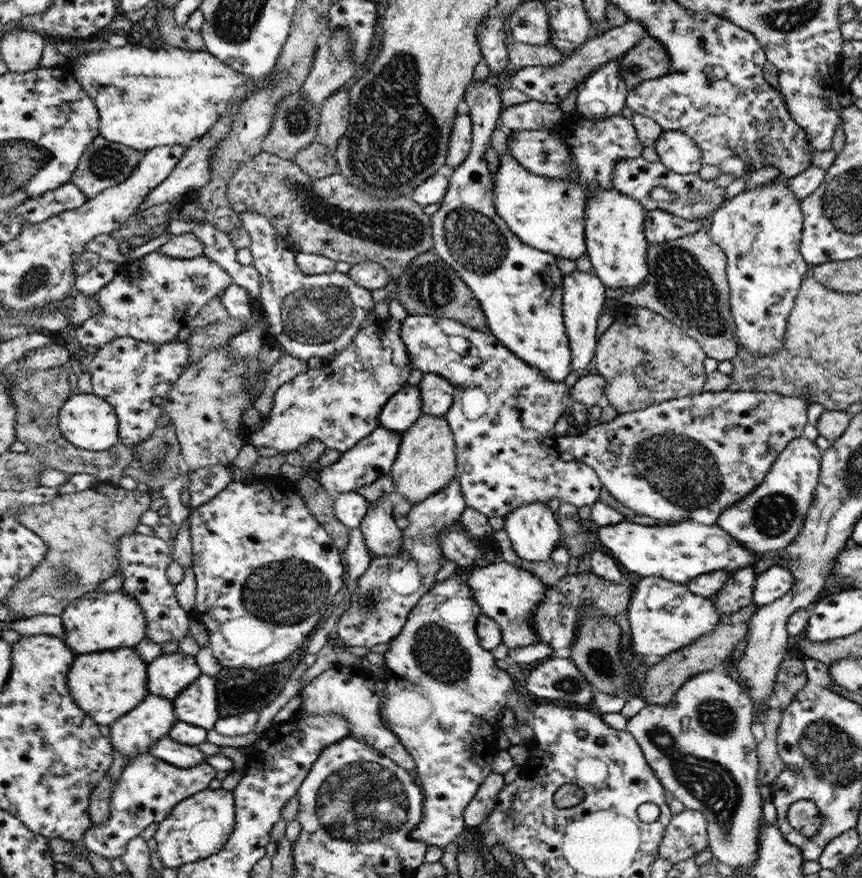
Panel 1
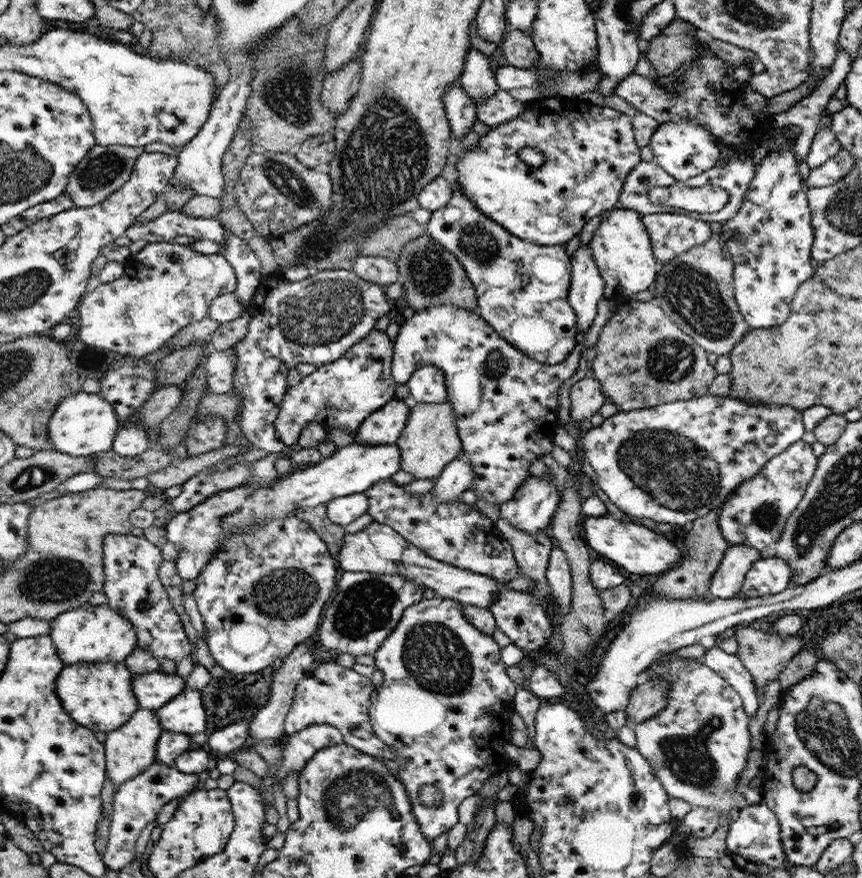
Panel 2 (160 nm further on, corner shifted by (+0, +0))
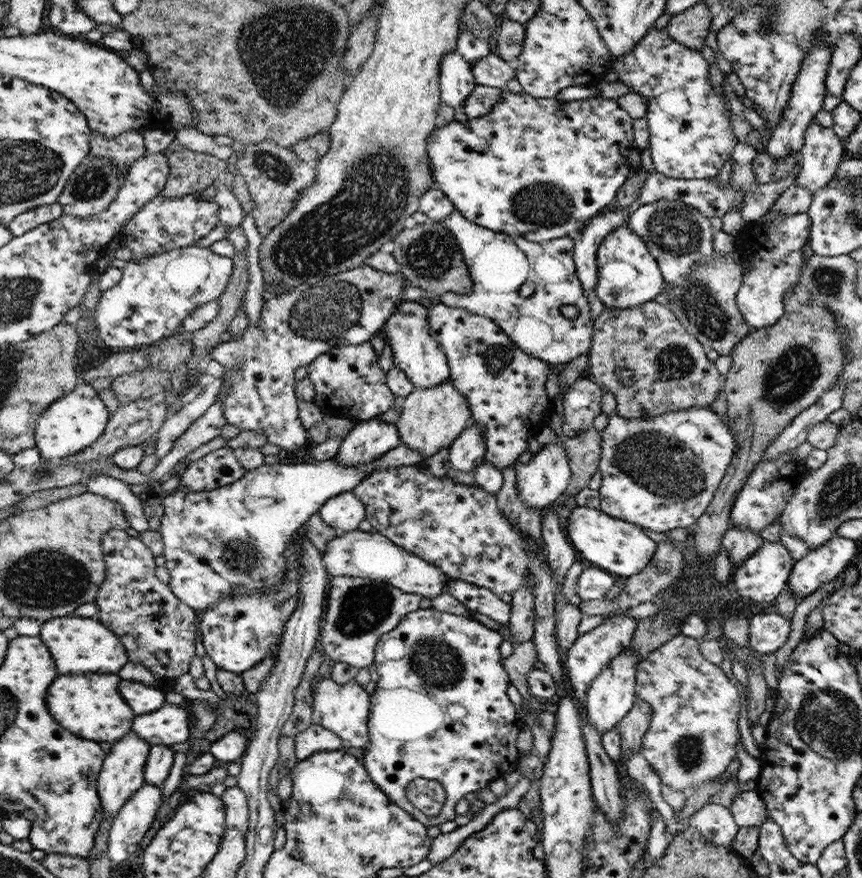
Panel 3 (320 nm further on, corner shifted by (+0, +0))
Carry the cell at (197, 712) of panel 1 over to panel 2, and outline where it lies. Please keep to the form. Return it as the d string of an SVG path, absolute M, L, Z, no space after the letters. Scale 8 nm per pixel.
M185 689L178 697L168 701L162 709L155 710L163 730L182 734L198 734L206 728L206 712L201 697L202 691Z

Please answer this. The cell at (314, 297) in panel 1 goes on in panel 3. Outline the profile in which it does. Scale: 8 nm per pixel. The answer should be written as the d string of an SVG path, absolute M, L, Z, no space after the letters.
M363 264L346 272L321 278L312 286L302 284L283 294L267 295L259 324L250 322L240 338L218 343L208 351L211 360L224 366L227 379L233 382L230 392L222 400L227 424L236 426L242 432L263 430L266 442L281 449L295 450L309 442L307 429L299 418L299 400L292 391L297 382L294 379L296 368L307 367L330 349L369 342L393 316L398 308L396 302L402 300L402 290L407 283L401 273L387 273Z

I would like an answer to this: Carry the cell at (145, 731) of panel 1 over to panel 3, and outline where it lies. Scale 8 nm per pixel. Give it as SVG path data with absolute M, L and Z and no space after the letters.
M134 729L126 737L112 743L108 756L104 758L104 766L98 780L98 791L102 801L104 819L114 819L119 810L127 804L127 800L142 788L150 750L150 743L135 734Z

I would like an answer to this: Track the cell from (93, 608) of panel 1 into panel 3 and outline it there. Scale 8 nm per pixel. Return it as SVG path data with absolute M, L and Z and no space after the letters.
M68 615L41 623L39 637L49 647L57 663L57 670L62 674L119 674L129 661L127 649L114 633L96 617L82 618Z

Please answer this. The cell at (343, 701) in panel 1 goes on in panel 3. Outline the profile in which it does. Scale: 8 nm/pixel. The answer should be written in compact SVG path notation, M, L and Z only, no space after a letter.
M329 675L317 677L312 684L310 693L313 694L312 723L335 731L343 739L344 746L350 748L367 748L370 744L369 725L371 697L355 679L340 686L331 680Z

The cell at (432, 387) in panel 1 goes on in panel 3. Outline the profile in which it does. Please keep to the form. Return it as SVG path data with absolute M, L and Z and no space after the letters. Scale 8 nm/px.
M401 300L393 316L383 326L385 342L391 346L395 366L404 371L414 388L430 388L448 381L451 376L447 353L429 333L430 303Z

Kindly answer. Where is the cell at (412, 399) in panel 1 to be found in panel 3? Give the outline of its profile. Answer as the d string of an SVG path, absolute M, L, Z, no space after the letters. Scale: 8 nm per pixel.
M381 418L358 422L342 440L339 454L333 458L350 467L368 465L401 444L396 424L383 422Z

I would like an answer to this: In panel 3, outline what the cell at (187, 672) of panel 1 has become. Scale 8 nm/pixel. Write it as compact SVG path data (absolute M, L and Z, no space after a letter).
M122 680L119 691L136 715L154 712L167 704L167 689L159 686L150 687L148 684Z

